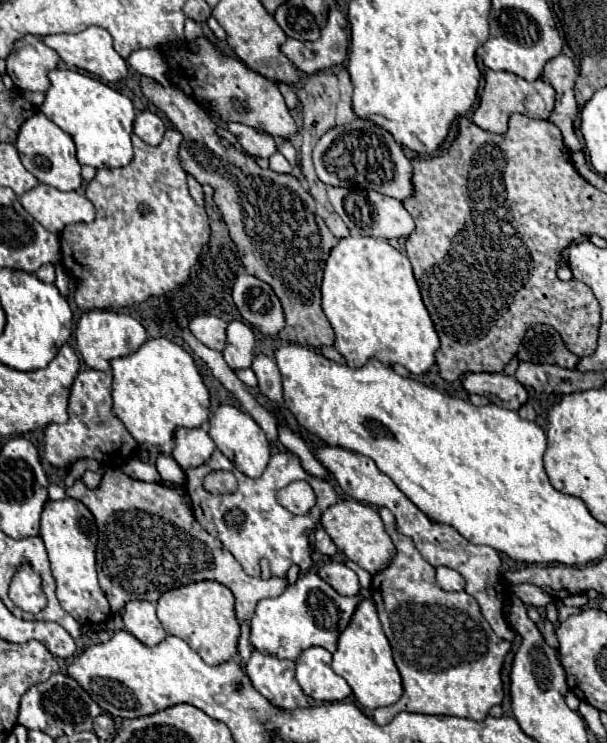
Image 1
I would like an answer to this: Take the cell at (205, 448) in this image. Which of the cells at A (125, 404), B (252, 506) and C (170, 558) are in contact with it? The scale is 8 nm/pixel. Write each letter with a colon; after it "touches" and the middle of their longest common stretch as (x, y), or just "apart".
A: touches (182, 427)
B: touches (202, 463)
C: apart

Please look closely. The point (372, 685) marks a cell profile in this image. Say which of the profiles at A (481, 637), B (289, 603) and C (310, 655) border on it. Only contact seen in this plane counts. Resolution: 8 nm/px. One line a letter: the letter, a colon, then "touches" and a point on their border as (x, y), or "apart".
A: touches (392, 655)
B: touches (348, 622)
C: touches (341, 676)

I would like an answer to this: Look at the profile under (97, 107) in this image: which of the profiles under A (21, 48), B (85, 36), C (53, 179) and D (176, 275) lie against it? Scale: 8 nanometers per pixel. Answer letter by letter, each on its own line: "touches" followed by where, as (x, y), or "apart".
A: touches (49, 80)
B: touches (90, 74)
C: touches (64, 132)
D: touches (125, 164)

